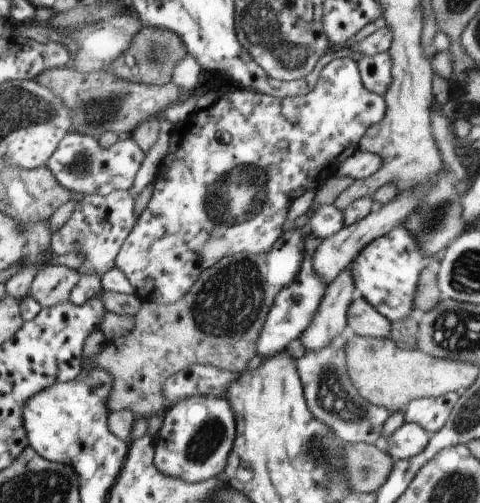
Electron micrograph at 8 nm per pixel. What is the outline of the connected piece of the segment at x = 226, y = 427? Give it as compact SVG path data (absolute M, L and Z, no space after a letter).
M193 396L183 399L163 413L161 427L153 438L153 463L159 473L189 483L217 478L219 473L223 473L223 465L227 463L235 431L236 419L224 396Z

